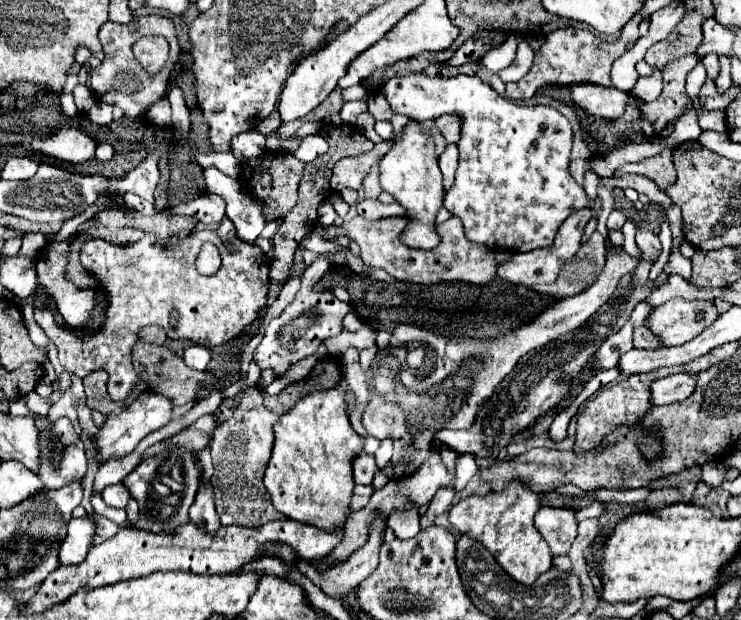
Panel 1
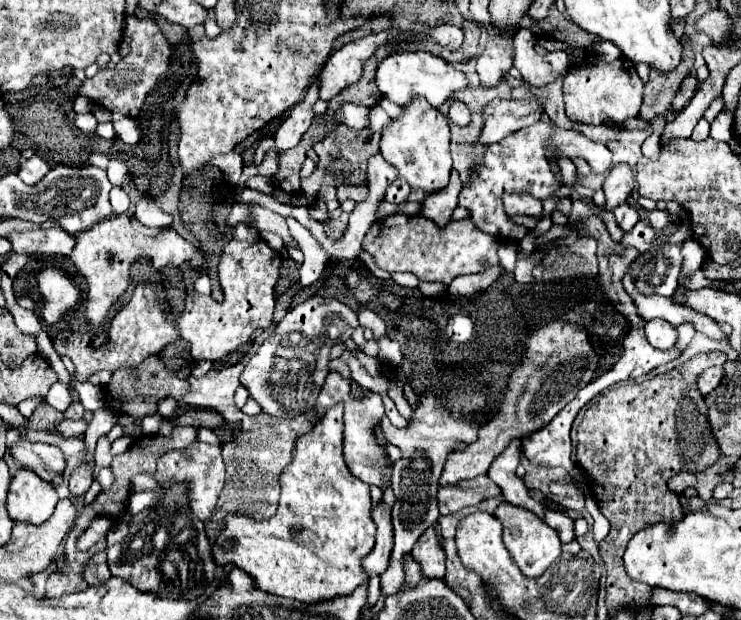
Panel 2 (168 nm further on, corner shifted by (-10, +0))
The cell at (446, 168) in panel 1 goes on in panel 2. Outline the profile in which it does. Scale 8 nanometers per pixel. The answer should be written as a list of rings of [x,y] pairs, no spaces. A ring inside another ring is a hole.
[[[452,170],[452,176],[450,176],[446,190],[440,190],[436,194],[428,194],[424,198],[424,208],[422,208],[420,214],[434,220],[438,226],[444,226],[450,220],[454,208],[458,206],[460,188],[462,188],[460,176],[458,176],[456,170]]]

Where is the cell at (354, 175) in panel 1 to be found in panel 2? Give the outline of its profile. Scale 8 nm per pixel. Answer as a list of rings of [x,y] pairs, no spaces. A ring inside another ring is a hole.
[[[342,184],[338,188],[338,200],[346,200],[346,198],[352,198],[354,202],[360,202],[364,200],[368,194],[368,188],[364,184]]]

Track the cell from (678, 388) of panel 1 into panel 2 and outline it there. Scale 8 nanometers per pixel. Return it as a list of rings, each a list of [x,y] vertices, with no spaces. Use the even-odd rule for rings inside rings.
[[[722,366],[708,368],[704,374],[700,374],[700,378],[696,380],[696,386],[698,386],[700,394],[704,394],[704,396],[706,396],[708,392],[712,392],[712,390],[718,386],[720,378],[722,378]]]

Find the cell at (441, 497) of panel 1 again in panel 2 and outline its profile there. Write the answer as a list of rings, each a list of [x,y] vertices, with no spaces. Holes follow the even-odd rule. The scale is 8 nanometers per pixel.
[[[430,526],[416,542],[412,556],[422,564],[422,572],[428,578],[444,578],[446,576],[446,552],[442,546],[442,538],[438,530]]]

